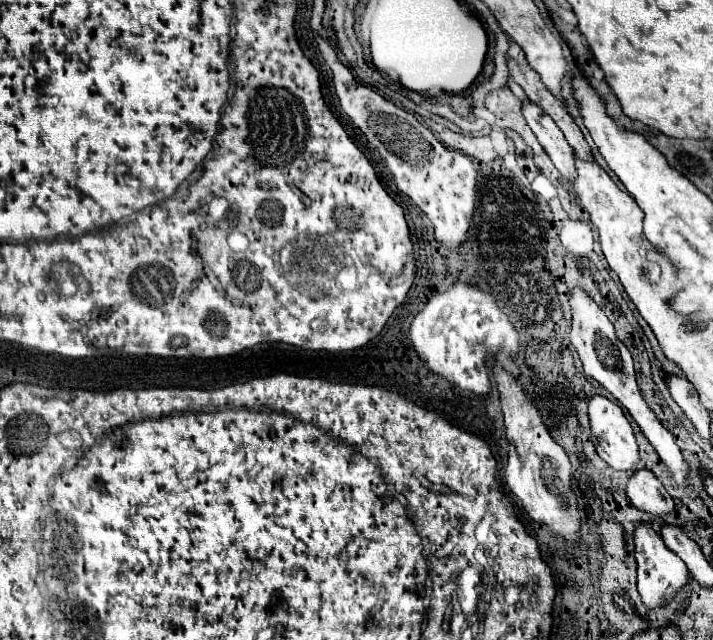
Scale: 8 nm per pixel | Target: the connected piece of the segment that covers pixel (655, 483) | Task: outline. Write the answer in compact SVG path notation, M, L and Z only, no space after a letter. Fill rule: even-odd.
M640 469L630 477L626 495L630 497L630 501L636 509L640 509L656 519L664 519L668 513L674 511L672 497L648 469Z

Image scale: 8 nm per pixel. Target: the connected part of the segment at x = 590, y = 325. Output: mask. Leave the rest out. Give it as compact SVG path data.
M574 289L570 295L570 305L572 305L572 329L570 329L570 341L574 345L574 349L580 355L580 361L584 365L584 371L588 377L596 379L604 389L608 389L614 399L628 409L628 413L632 415L632 419L638 423L638 427L642 429L642 433L646 435L646 439L652 443L652 447L658 451L660 459L666 463L672 481L682 487L682 489L692 489L690 481L688 481L688 463L680 451L680 447L676 445L674 435L660 423L660 419L656 417L656 413L650 409L650 405L644 401L638 383L636 383L636 371L632 365L632 357L630 351L624 347L624 343L616 337L614 333L614 325L608 321L608 317L604 315L604 311L582 291L582 289Z

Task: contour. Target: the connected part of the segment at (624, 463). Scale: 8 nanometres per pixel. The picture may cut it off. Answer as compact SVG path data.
M596 395L590 399L588 415L590 415L590 427L592 427L592 437L594 437L598 455L612 469L624 469L624 471L640 469L640 451L638 451L638 443L634 437L634 429L632 429L630 421L624 417L622 409L616 403L612 403L610 399Z

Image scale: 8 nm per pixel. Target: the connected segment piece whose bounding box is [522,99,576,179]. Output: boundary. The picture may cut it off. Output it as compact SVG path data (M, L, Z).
M530 99L522 101L522 115L524 115L526 123L530 125L532 133L536 135L538 143L544 147L544 151L552 159L554 167L560 169L560 173L566 179L574 179L574 175L576 175L576 171L574 171L574 151L566 143L558 125L546 115L546 111L542 111L542 107L538 107Z

